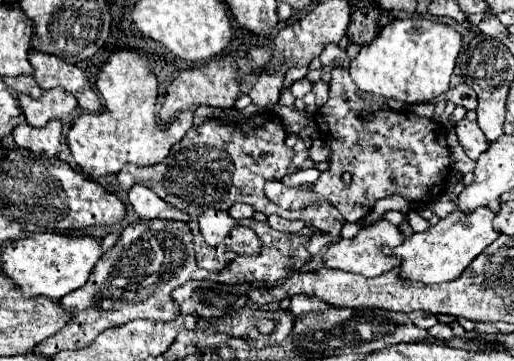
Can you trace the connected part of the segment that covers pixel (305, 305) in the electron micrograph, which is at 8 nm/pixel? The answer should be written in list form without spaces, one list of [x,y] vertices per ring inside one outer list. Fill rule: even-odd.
[[[293,296],[289,308],[287,308],[293,316],[301,314],[301,312],[311,312],[311,310],[325,310],[325,304],[317,304],[317,300],[305,300],[305,296]]]

